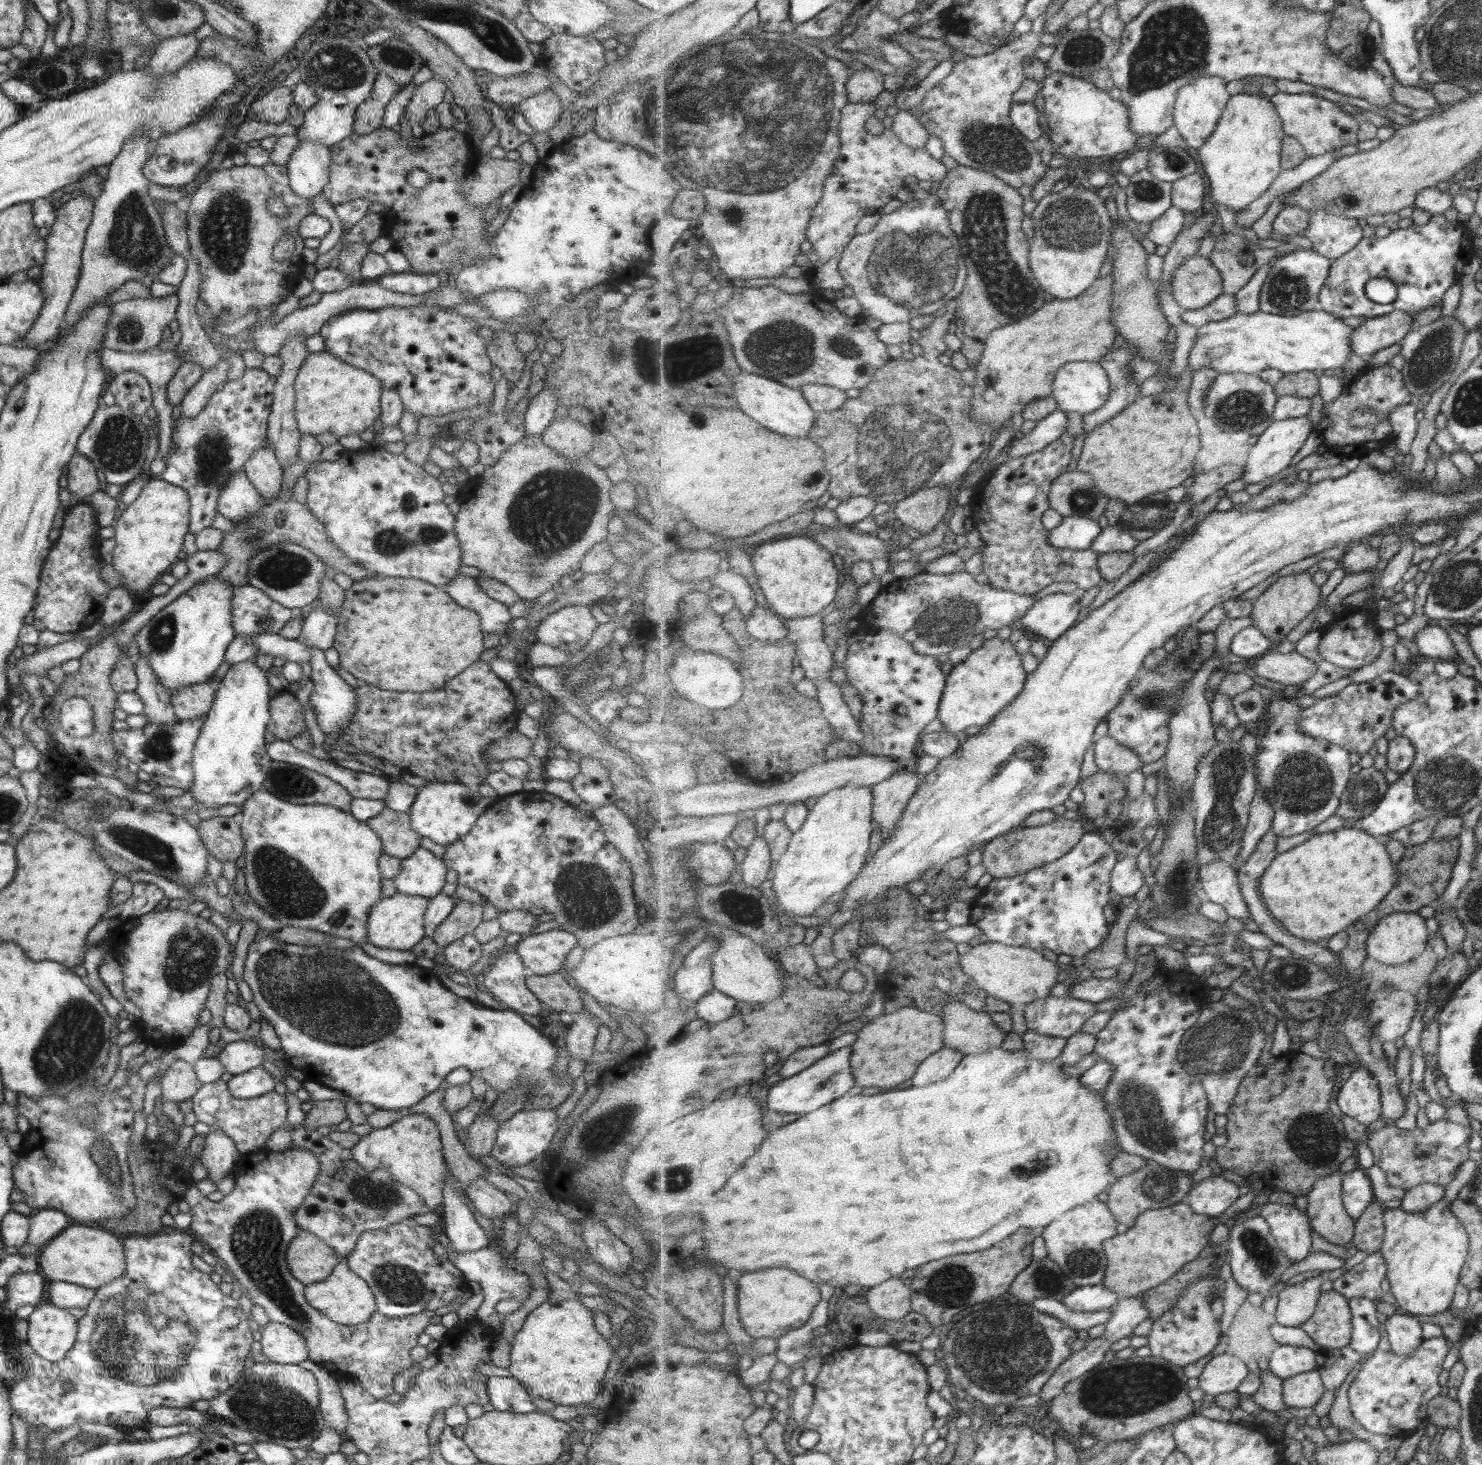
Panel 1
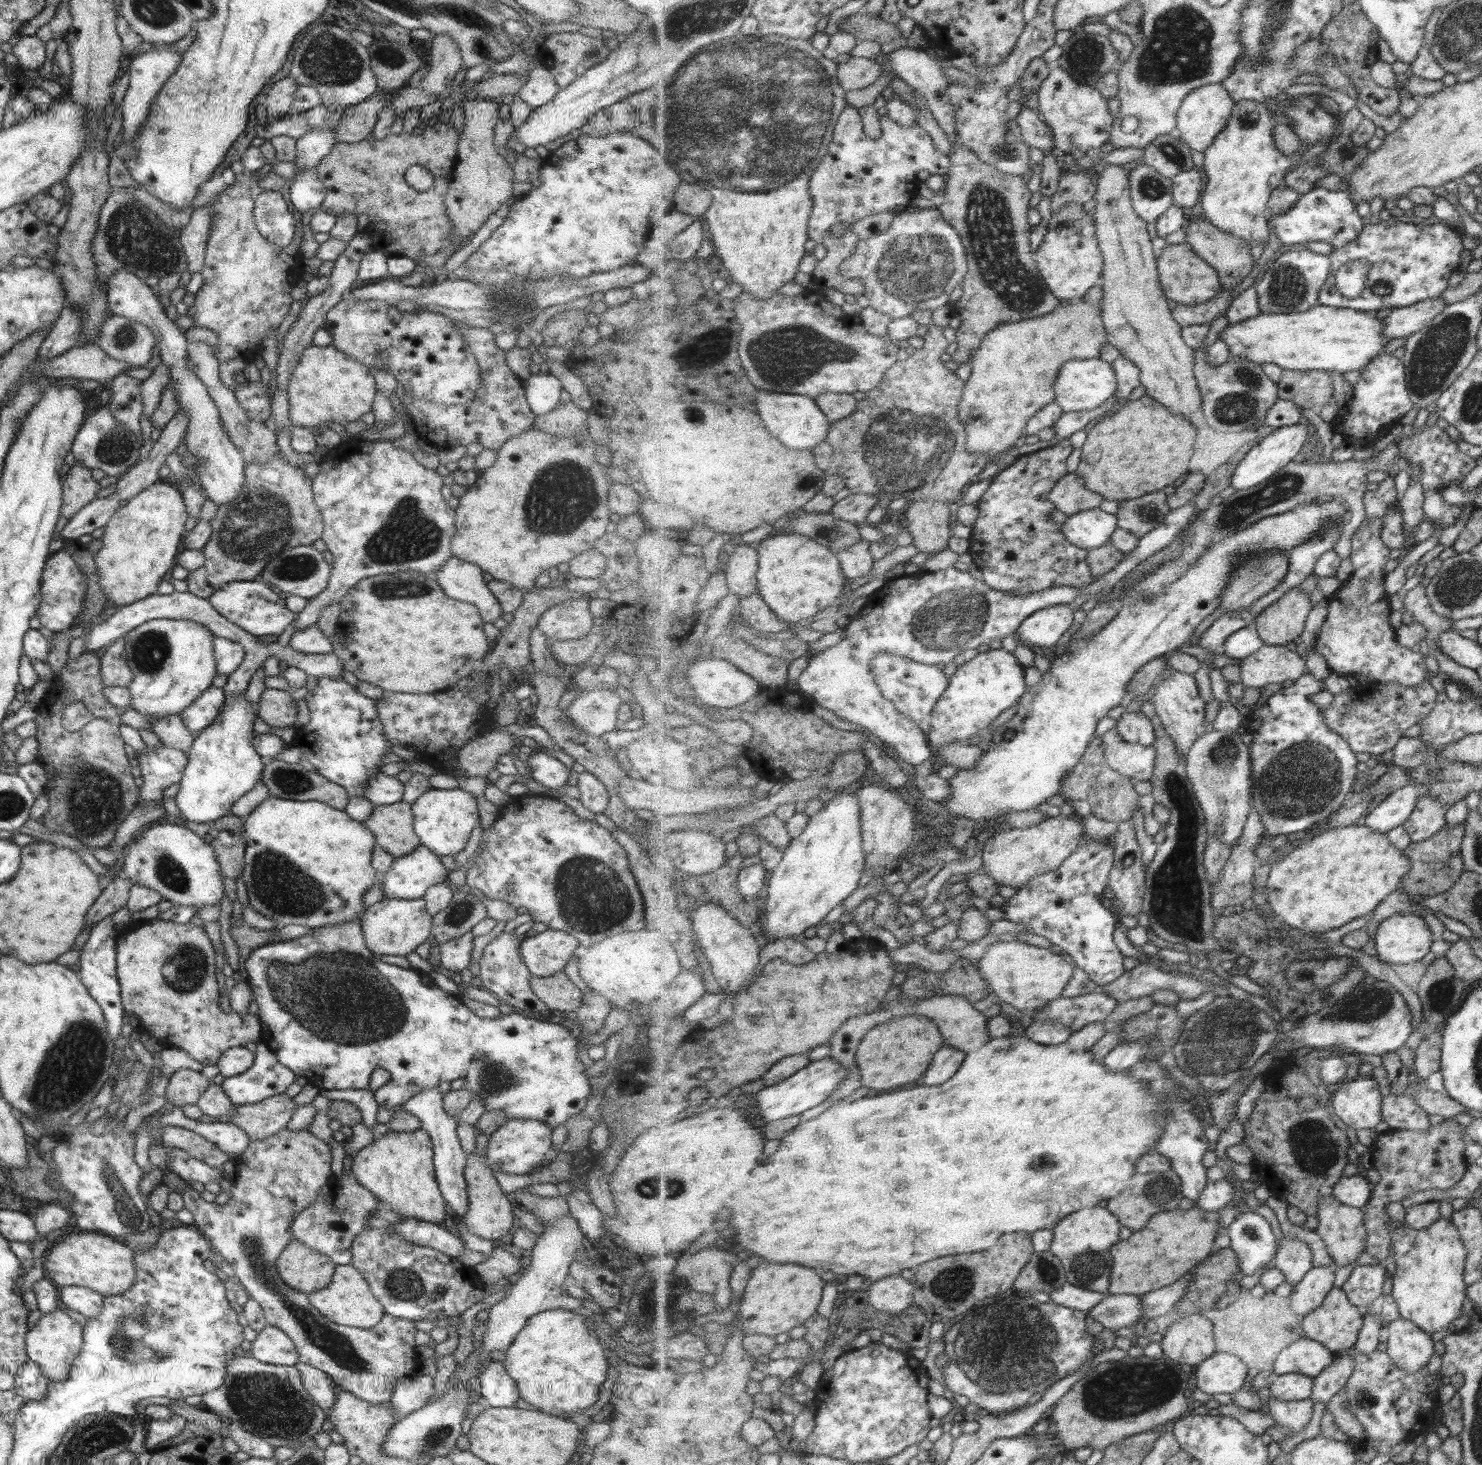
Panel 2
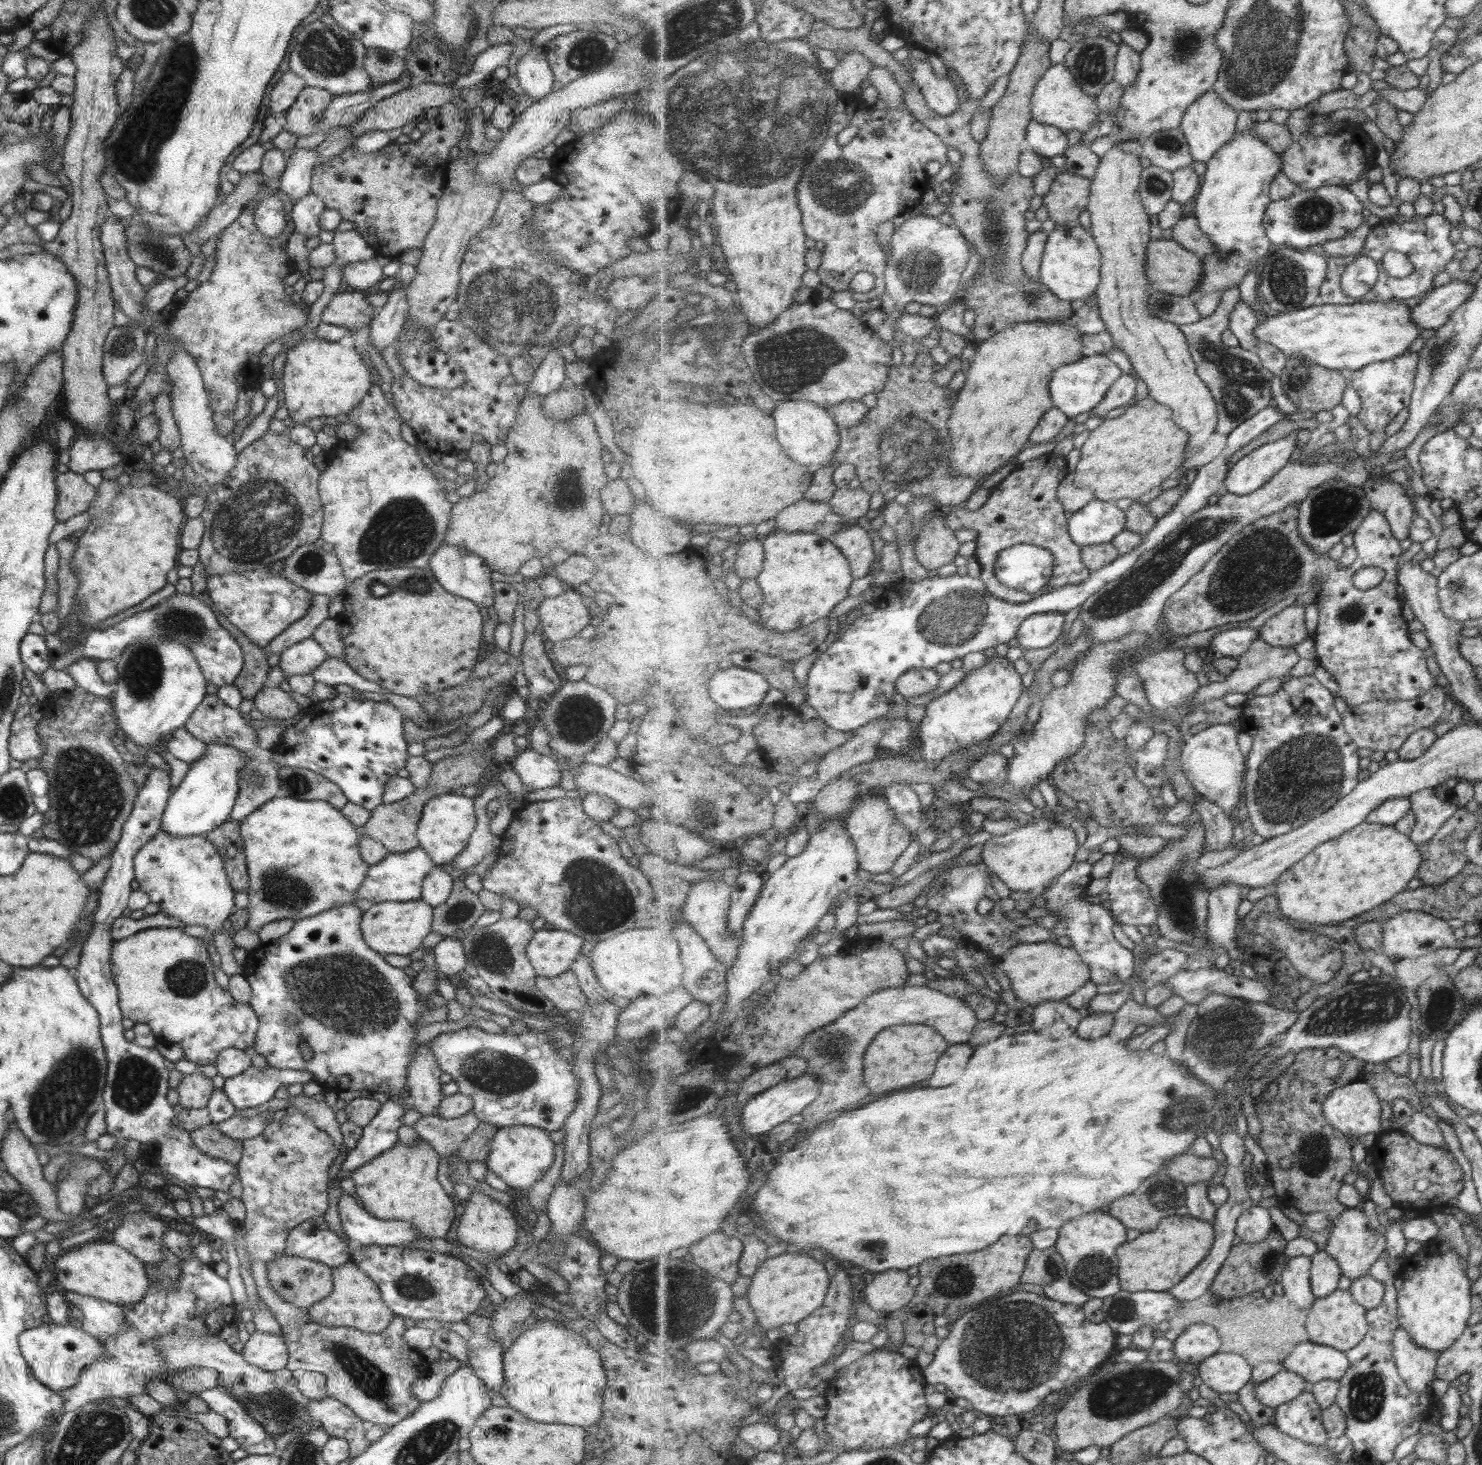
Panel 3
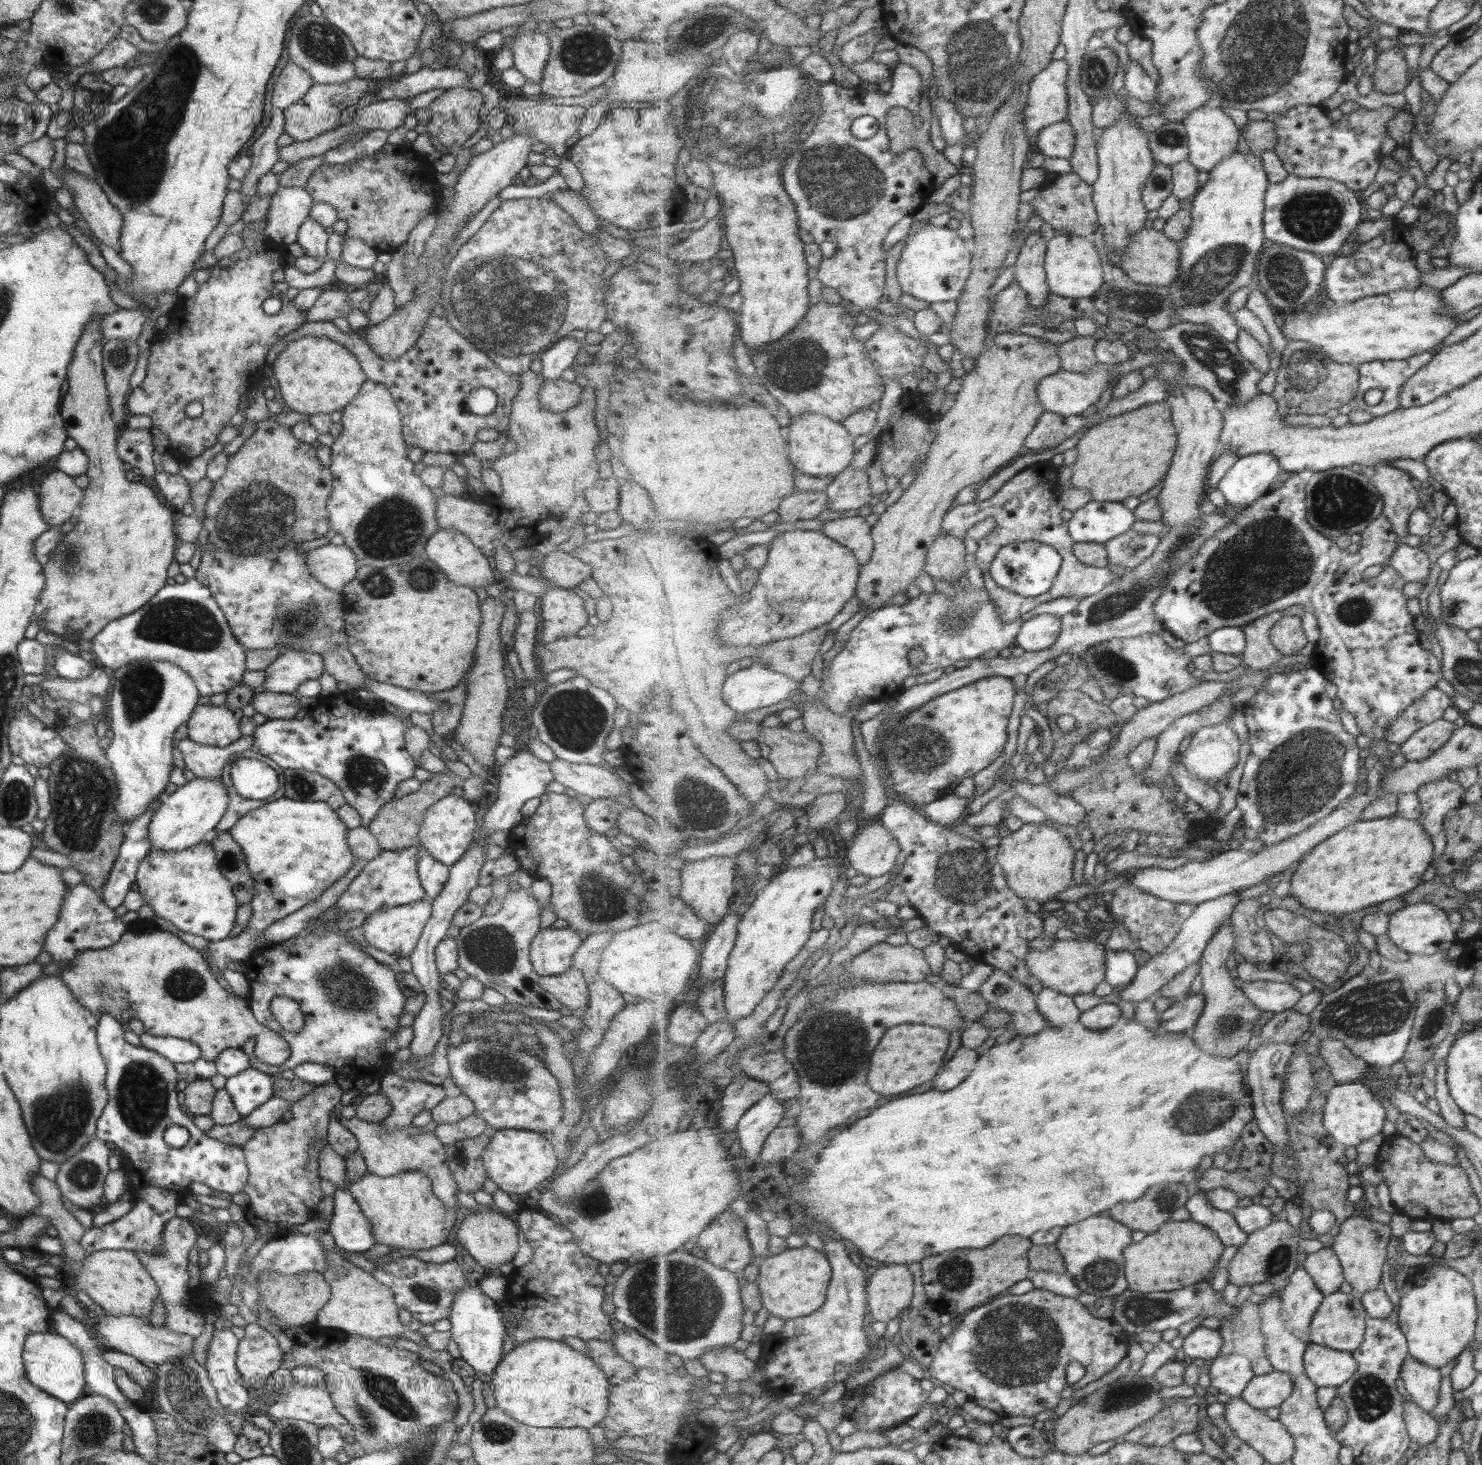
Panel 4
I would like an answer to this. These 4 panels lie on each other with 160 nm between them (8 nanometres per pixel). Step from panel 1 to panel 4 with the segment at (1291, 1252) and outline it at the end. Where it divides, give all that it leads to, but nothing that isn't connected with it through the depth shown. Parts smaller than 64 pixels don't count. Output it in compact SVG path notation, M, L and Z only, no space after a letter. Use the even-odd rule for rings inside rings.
M1303 1266L1284 1283L1281 1293L1284 1309L1290 1316L1294 1329L1304 1334L1303 1340L1309 1346L1313 1343L1310 1339L1310 1324L1326 1294L1319 1290L1314 1278Z

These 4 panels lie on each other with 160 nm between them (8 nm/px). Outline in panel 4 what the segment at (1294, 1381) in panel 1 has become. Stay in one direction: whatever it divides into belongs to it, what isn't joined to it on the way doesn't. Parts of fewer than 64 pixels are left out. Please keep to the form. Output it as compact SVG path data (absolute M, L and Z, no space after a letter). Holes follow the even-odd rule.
M1275 1369L1269 1374L1255 1375L1243 1391L1243 1400L1255 1408L1280 1407L1294 1392L1294 1376Z

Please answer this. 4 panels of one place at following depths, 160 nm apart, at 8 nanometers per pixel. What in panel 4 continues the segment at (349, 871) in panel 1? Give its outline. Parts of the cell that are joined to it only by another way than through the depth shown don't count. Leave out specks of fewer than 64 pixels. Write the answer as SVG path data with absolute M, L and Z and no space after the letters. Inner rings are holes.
M281 797L269 804L263 803L257 810L247 812L227 831L245 855L254 893L249 900L251 917L246 924L247 928L237 936L225 937L220 941L208 941L207 951L202 953L213 978L215 971L222 971L229 960L244 961L257 950L255 939L258 934L261 935L265 928L276 920L313 902L326 888L347 874L355 859L346 843L347 826L339 820L337 813L326 802L298 801Z

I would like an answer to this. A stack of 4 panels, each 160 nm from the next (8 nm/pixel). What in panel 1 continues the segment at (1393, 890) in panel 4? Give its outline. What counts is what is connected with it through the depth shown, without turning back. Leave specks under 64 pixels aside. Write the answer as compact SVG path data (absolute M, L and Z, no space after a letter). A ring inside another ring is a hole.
M1350 826L1314 834L1289 851L1279 853L1260 881L1260 891L1272 916L1278 918L1291 934L1319 942L1346 931L1359 918L1375 910L1398 884L1399 875L1386 843L1365 830Z

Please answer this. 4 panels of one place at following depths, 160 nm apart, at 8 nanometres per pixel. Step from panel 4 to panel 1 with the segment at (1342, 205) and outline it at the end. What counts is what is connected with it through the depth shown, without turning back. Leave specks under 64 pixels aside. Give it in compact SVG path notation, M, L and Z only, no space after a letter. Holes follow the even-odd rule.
M1314 210L1306 233L1312 247L1319 254L1335 260L1350 253L1363 240L1365 232L1356 218Z

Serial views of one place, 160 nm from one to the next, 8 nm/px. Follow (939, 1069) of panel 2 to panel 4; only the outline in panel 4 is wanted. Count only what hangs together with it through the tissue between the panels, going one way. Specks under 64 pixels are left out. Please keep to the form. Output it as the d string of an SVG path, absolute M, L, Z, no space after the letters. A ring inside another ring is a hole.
M959 1048L955 1056L943 1066L939 1072L939 1078L933 1082L933 1088L937 1090L953 1090L957 1088L977 1066L978 1052L969 1048Z

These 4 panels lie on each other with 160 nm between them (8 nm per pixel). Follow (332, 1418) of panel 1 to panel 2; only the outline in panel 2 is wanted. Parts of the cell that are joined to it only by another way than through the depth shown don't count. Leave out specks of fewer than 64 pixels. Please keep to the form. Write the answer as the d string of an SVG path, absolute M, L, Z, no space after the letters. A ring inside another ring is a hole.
M297 1361L294 1365L300 1372L303 1386L308 1396L316 1402L316 1405L327 1416L336 1397L335 1392L333 1392L334 1382L332 1378L308 1364Z

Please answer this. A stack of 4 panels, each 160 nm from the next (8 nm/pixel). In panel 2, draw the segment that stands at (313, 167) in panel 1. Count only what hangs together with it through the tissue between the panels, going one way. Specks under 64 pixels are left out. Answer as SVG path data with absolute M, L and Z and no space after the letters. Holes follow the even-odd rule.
M314 168L301 170L296 174L290 184L290 204L301 214L308 210L319 210L318 206L323 202L326 190L323 183L315 176Z

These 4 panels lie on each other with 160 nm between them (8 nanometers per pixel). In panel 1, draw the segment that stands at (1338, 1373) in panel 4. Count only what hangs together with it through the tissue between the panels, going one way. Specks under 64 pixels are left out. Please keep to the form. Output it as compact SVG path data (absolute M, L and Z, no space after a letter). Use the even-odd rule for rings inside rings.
M1279 1345L1269 1359L1269 1369L1282 1379L1315 1370L1318 1365L1317 1354L1303 1346Z

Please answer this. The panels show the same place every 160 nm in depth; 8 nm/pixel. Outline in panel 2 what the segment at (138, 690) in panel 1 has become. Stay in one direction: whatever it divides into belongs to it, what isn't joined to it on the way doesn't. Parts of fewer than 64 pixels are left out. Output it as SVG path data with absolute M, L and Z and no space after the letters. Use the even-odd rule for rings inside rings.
M167 715L160 719L151 719L152 732L155 733L163 746L182 750L187 753L193 738L193 733L182 723L180 715Z

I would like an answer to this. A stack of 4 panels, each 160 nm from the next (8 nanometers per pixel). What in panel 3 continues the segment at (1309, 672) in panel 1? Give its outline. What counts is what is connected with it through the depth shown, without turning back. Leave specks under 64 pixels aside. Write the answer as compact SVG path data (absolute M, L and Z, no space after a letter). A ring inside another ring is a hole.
M1257 634L1257 639L1253 641L1253 645L1241 657L1237 658L1239 661L1238 667L1227 675L1225 682L1211 682L1208 685L1201 686L1198 693L1194 696L1194 702L1184 706L1184 709L1193 710L1197 705L1203 704L1205 701L1220 698L1222 699L1226 694L1231 692L1253 692L1263 681L1270 678L1281 678L1292 674L1299 656L1295 652L1294 647L1272 646L1261 639L1260 634Z

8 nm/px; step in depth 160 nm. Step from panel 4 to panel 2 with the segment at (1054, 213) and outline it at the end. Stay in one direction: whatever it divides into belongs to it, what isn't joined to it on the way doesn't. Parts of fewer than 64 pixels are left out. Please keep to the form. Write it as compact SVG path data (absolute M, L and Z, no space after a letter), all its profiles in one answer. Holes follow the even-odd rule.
M1084 170L1080 173L1064 172L1057 192L1050 197L1051 210L1058 211L1070 202L1083 203L1093 200L1098 192L1093 171Z

